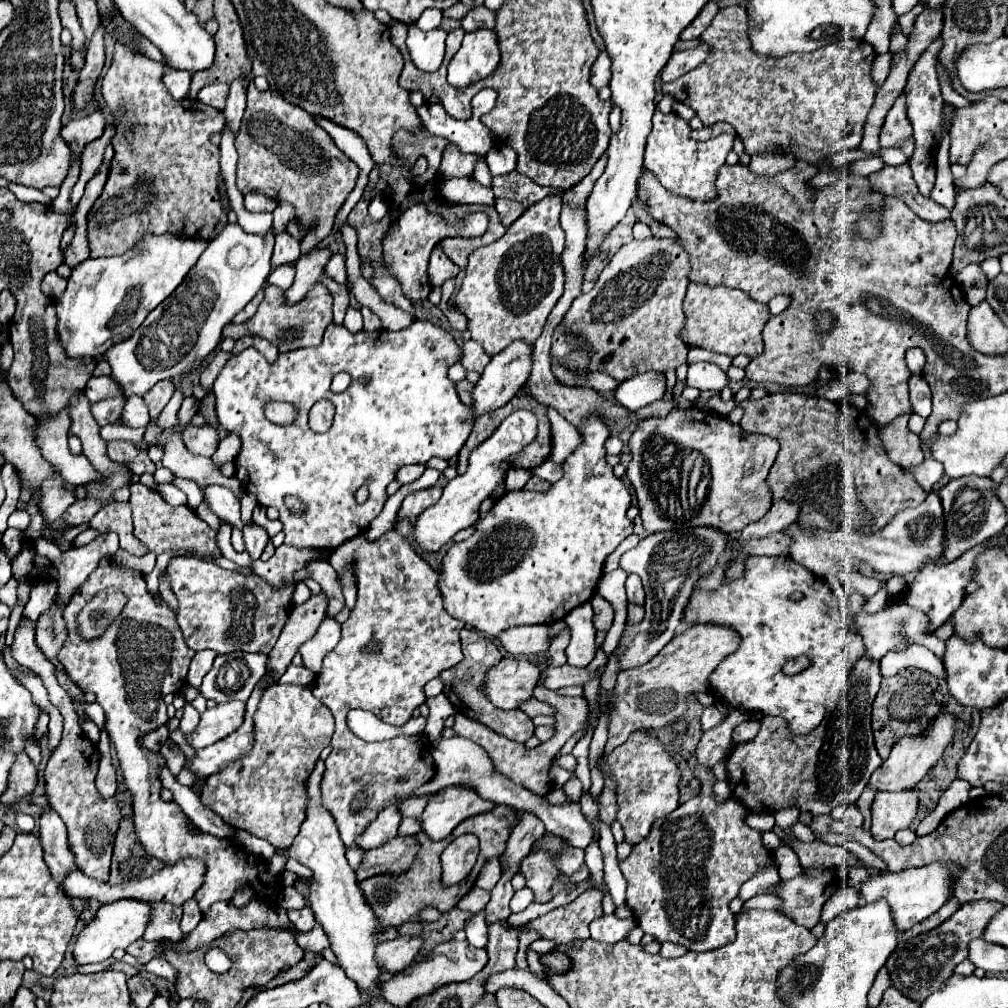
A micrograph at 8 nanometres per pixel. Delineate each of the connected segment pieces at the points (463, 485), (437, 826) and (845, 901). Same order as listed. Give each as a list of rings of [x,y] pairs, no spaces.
[[[528,410],[512,412],[496,428],[494,436],[490,436],[476,450],[472,450],[468,470],[464,474],[452,478],[446,484],[442,498],[434,506],[426,508],[426,512],[422,512],[418,516],[418,520],[414,522],[416,544],[426,552],[438,552],[444,544],[448,544],[452,540],[452,536],[456,532],[472,526],[476,522],[476,518],[478,518],[478,510],[480,510],[482,500],[486,500],[490,496],[490,492],[496,488],[496,484],[500,484],[500,480],[506,478],[506,472],[502,470],[502,466],[510,468],[510,462],[508,462],[510,456],[520,452],[534,438],[536,438],[536,418],[532,416],[532,412],[528,412]]]
[[[448,788],[434,794],[420,814],[420,828],[430,840],[446,838],[462,820],[492,810],[494,804],[480,800],[470,788]]]
[[[844,888],[842,892],[836,892],[836,896],[832,896],[832,900],[828,900],[828,904],[824,906],[822,910],[822,916],[820,916],[820,922],[826,926],[828,922],[832,922],[838,914],[846,912],[846,910],[852,910],[858,906],[858,900],[856,900],[856,890],[854,888]]]

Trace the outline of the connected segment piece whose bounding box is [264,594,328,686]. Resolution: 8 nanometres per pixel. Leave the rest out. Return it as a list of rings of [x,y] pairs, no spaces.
[[[320,594],[320,596],[312,596],[306,604],[292,608],[288,624],[284,626],[278,642],[274,644],[272,652],[268,654],[266,676],[264,676],[266,686],[268,686],[268,682],[280,680],[280,676],[290,666],[294,654],[298,652],[300,644],[304,644],[306,640],[310,640],[314,636],[316,628],[324,620],[326,606],[328,606],[328,598],[324,594]]]

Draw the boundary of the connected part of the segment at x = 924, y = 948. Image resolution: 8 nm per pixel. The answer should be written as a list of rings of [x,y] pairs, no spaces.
[[[978,900],[976,904],[962,904],[960,910],[952,918],[948,918],[944,924],[940,924],[938,928],[924,932],[910,940],[904,940],[902,936],[898,936],[898,946],[886,960],[886,968],[890,974],[892,986],[900,994],[922,1004],[932,992],[936,992],[936,988],[940,988],[944,984],[944,980],[948,980],[948,976],[952,976],[954,968],[962,960],[966,960],[968,942],[972,938],[978,938],[980,932],[984,932],[988,920],[1000,908],[1002,908],[1002,904],[992,904],[990,900]]]

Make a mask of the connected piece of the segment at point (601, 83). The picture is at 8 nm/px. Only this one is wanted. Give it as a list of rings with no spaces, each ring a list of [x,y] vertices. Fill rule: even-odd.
[[[600,52],[600,56],[598,56],[598,60],[594,62],[594,66],[592,66],[592,78],[590,78],[590,82],[600,90],[600,88],[604,88],[604,86],[608,86],[608,66],[610,66],[612,62],[608,60],[608,54],[606,52]]]

